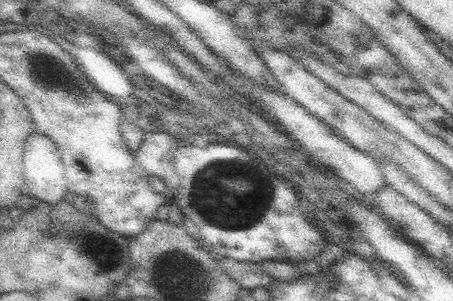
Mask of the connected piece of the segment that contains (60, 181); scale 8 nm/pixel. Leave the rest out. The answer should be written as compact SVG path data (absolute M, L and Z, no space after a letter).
M30 133L22 155L24 187L22 195L34 197L42 203L56 205L68 193L66 171L62 155L52 139L42 133Z

